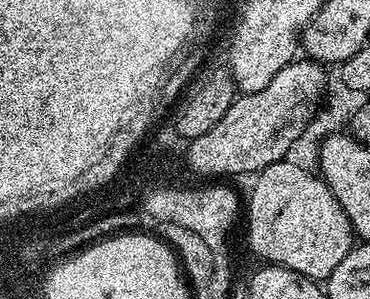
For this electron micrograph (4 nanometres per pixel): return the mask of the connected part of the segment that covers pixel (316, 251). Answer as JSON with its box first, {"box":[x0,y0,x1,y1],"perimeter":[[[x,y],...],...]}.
{"box":[246,162,353,281],"perimeter":[[[292,162],[275,163],[255,176],[252,196],[246,199],[248,243],[265,264],[294,269],[308,279],[324,281],[353,249],[350,217],[346,217],[338,197],[330,193],[319,174],[311,175]]]}

